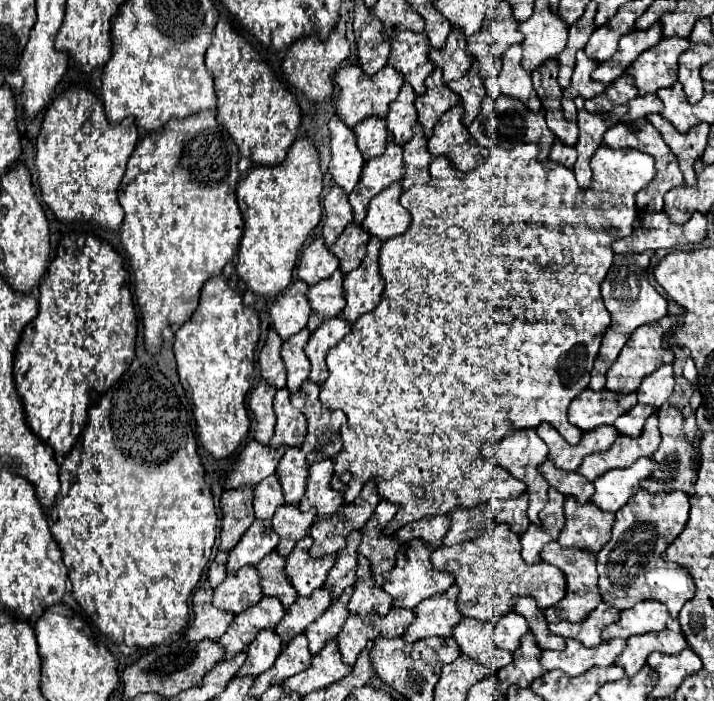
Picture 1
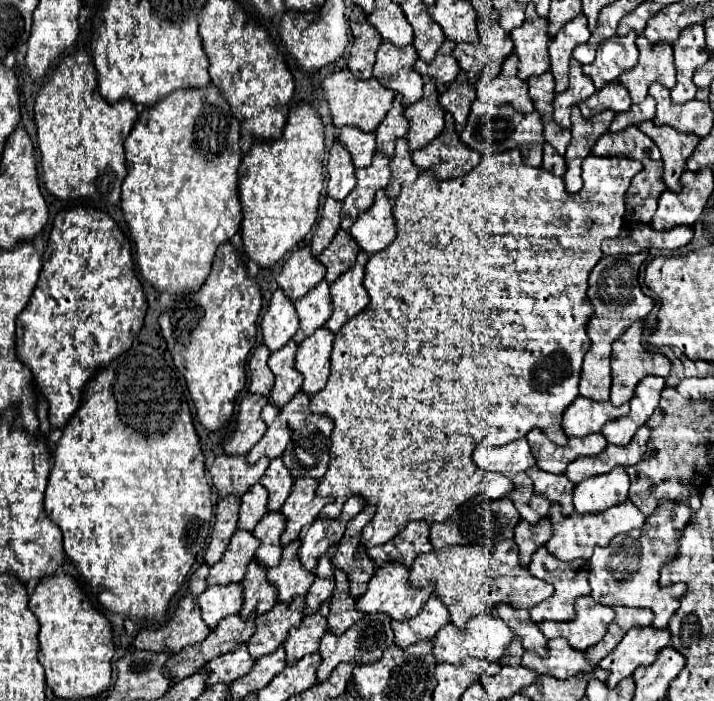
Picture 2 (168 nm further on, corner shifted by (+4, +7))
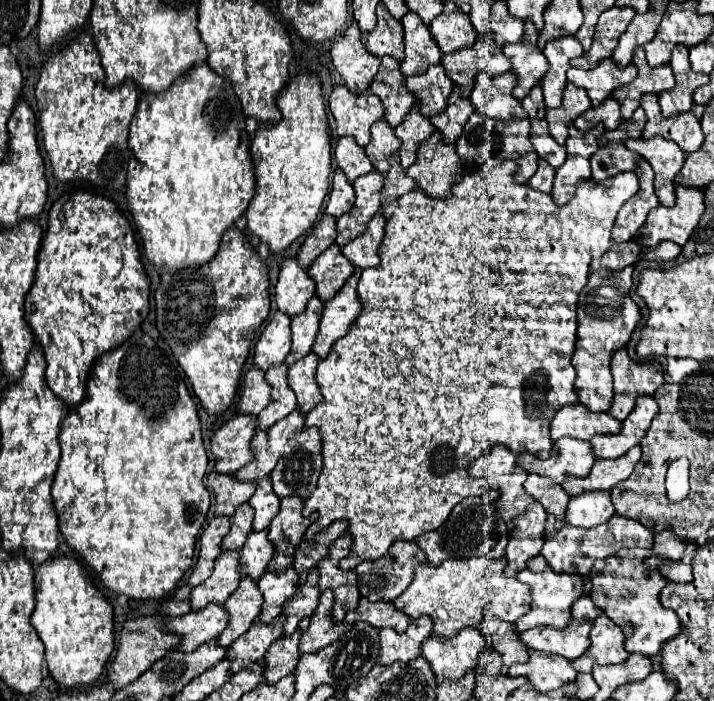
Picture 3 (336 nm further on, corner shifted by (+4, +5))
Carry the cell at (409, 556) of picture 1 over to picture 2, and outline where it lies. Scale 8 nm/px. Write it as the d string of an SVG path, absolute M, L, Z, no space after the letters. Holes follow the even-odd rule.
M388 564L384 572L376 572L368 582L364 596L356 600L356 610L364 614L388 614L392 620L408 620L420 612L432 594L432 588L410 588L408 568Z

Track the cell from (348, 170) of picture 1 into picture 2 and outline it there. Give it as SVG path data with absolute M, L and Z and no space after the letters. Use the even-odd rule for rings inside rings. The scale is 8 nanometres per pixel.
M334 142L326 170L328 170L328 196L342 202L354 190L356 184L356 176L354 176L356 168L352 166L352 160L348 152L344 152L342 144Z

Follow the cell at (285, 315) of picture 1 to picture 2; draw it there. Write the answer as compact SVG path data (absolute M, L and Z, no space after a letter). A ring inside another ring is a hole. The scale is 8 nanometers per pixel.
M280 290L274 292L260 328L262 328L264 344L270 352L284 348L284 344L292 340L292 336L298 330L298 316L294 304L284 296L284 292Z

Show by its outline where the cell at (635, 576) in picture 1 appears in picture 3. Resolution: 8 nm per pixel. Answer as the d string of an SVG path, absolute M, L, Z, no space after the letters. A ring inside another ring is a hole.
M666 528L654 534L652 548L622 548L616 556L598 560L594 564L590 572L590 580L592 580L590 598L598 608L604 610L606 616L610 616L616 624L624 628L628 652L654 656L656 652L660 652L662 644L668 638L680 632L678 616L672 610L664 608L658 600L658 594L666 586L666 582L664 578L660 578L660 574L652 574L652 570L644 570L644 558L648 558L648 554L664 554L666 558L682 560L684 550L686 550L686 540L678 538L672 528Z

